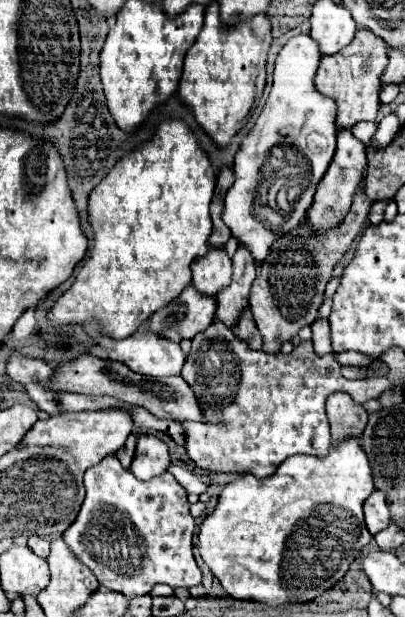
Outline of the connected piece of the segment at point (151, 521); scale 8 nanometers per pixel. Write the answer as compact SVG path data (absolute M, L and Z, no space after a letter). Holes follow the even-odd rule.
M112 453L86 471L84 485L86 499L82 509L62 539L102 587L132 599L150 593L158 583L166 583L172 589L200 585L202 573L192 555L194 519L190 515L188 493L172 473L164 471L149 481L141 481L124 469L116 453ZM124 517L132 521L142 537L142 545L132 545L132 541L122 539L126 533L118 533L124 527Z

